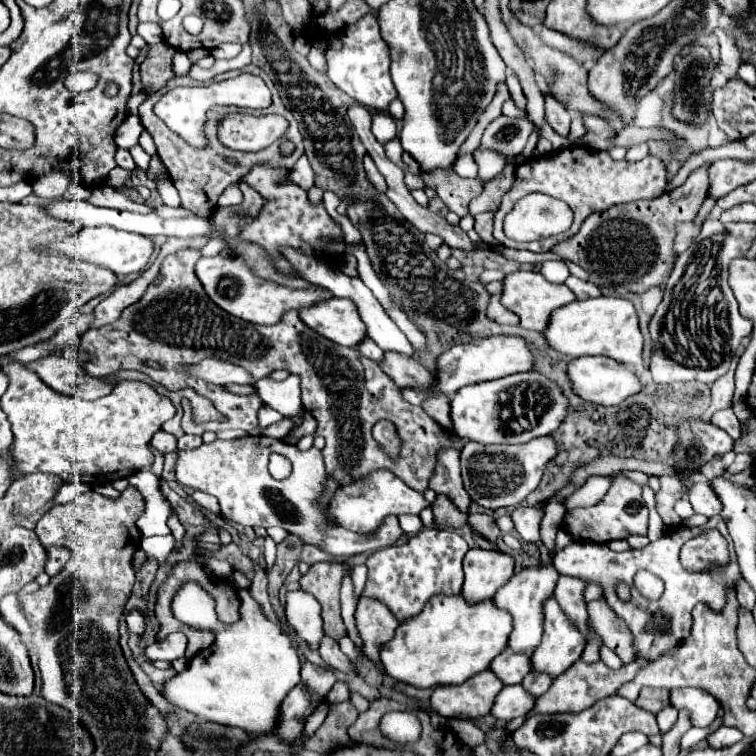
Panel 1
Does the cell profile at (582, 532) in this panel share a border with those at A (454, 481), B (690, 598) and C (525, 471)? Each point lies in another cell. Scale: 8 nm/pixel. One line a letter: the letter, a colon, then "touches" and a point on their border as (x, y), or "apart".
A: apart
B: touches (591, 542)
C: apart

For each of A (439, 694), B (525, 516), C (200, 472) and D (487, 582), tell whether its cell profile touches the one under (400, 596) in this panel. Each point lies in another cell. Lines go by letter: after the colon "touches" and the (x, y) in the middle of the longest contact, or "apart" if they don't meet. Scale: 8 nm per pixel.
A: apart
B: apart
C: touches (386, 547)
D: touches (463, 571)

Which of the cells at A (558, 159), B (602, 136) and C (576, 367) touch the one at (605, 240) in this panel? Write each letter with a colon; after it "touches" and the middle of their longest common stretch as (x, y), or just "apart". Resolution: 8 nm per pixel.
A: touches (602, 211)
B: apart
C: apart

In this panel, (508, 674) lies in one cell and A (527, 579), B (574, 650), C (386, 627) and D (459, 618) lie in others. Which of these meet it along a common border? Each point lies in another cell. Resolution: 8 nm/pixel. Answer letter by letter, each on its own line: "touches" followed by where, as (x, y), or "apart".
A: touches (519, 650)
B: touches (532, 661)
C: apart
D: touches (496, 657)

